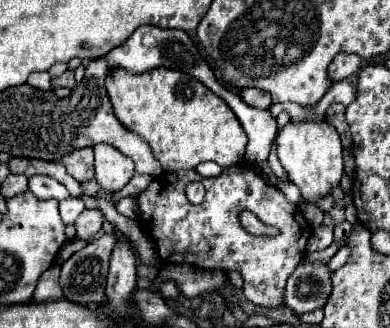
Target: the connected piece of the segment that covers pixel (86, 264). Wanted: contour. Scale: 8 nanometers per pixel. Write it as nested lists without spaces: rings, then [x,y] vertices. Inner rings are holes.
[[[101,235],[93,241],[89,241],[87,247],[83,247],[81,251],[73,253],[61,269],[61,287],[63,287],[63,297],[75,301],[75,303],[83,303],[83,305],[101,305],[107,301],[105,297],[105,285],[107,285],[107,269],[109,269],[109,255],[113,251],[117,237],[115,235]]]

